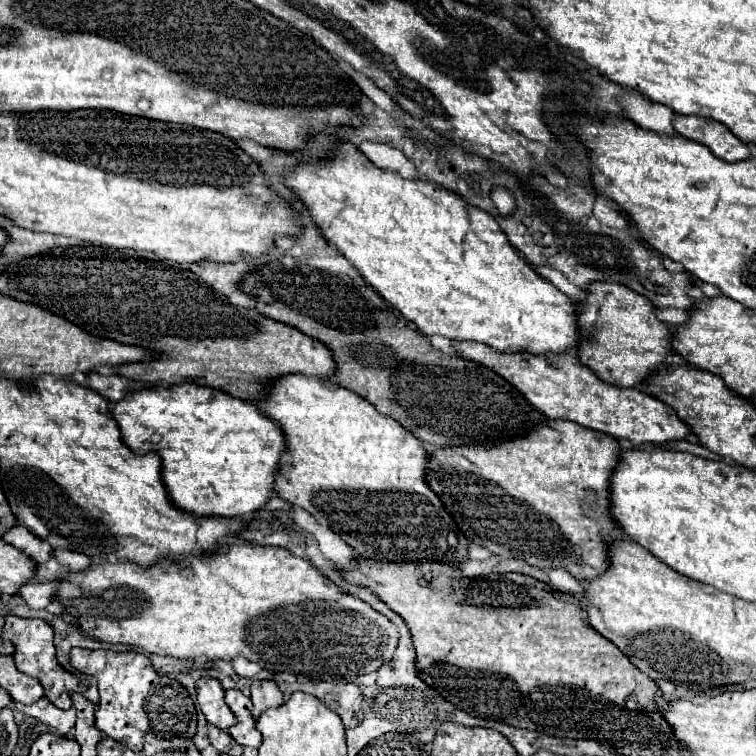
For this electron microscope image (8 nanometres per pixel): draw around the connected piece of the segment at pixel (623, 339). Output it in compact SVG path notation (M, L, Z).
M592 282L584 292L586 298L578 302L578 360L608 384L640 388L644 378L662 366L666 356L672 354L672 332L654 316L650 300L620 284Z

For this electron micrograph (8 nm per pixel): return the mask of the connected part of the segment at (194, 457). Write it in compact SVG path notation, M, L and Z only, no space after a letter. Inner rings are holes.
M186 382L168 388L152 386L128 392L122 400L110 402L110 414L118 422L122 440L134 454L144 456L156 452L160 456L162 484L178 510L198 518L224 516L246 520L270 500L278 460L284 452L284 438L282 430L268 422L268 416L264 416L256 404Z

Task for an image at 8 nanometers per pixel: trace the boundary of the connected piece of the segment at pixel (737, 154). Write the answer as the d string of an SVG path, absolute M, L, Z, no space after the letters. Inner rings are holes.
M674 114L672 126L680 136L702 142L706 148L710 148L714 156L726 162L738 162L752 156L750 148L744 142L740 142L724 124L718 124L716 120L702 116Z

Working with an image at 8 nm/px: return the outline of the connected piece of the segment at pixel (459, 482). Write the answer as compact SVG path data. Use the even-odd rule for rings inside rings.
M546 418L540 424L534 424L534 428L530 428L530 432L526 432L524 436L508 438L508 440L502 440L502 442L496 442L496 444L466 444L466 446L428 448L426 482L440 496L442 504L452 514L456 524L464 530L464 536L470 542L476 542L476 544L488 548L492 554L510 552L510 558L522 558L528 564L538 566L538 568L566 568L576 578L592 578L592 576L598 576L602 572L578 572L578 560L586 560L586 566L604 566L606 544L608 544L608 540L618 536L618 526L610 518L610 506L608 506L608 478L610 478L610 474L612 474L612 470L618 462L618 454L620 454L620 446L608 434L584 428L584 426L580 426L576 422L570 422L570 420L550 420L550 418ZM500 488L510 498L500 498Z

